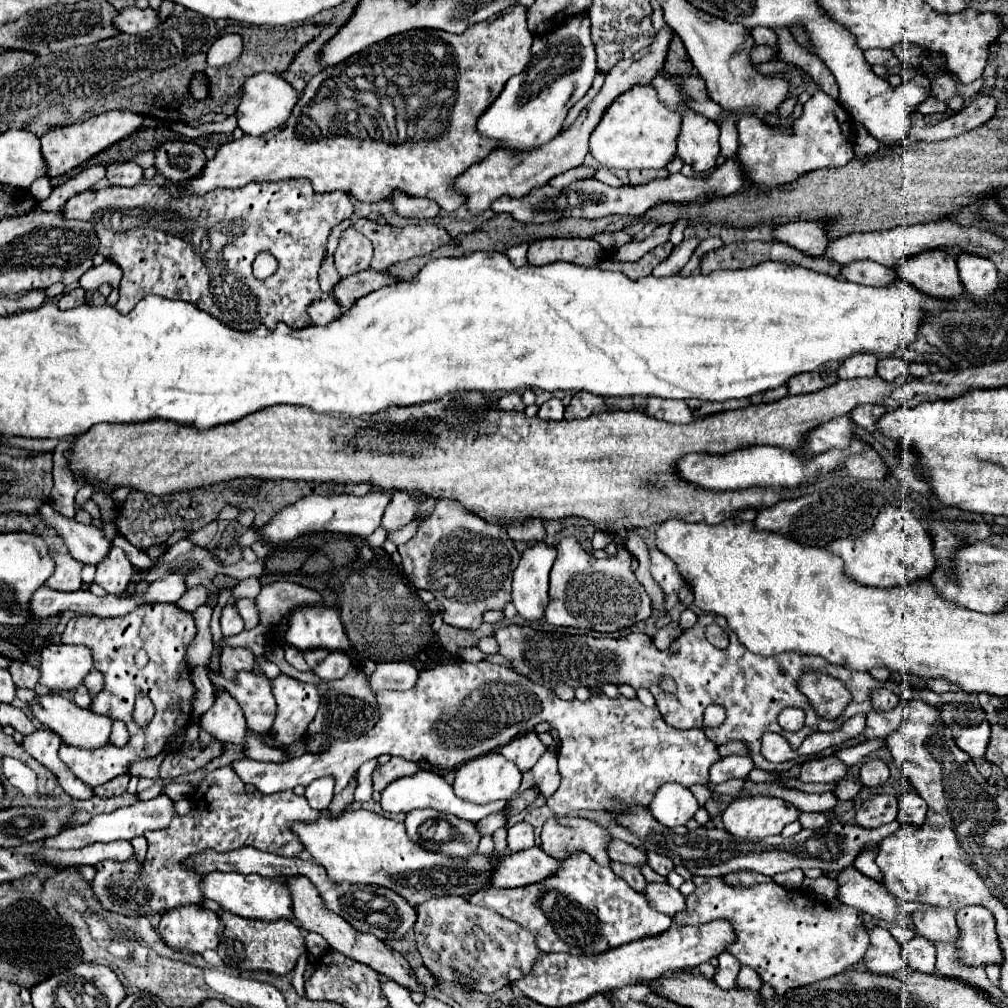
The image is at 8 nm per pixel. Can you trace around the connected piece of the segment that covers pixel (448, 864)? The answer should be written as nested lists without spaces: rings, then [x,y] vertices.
[[[321,809],[317,821],[293,821],[293,833],[297,833],[313,861],[327,871],[329,881],[387,887],[399,893],[409,905],[419,905],[431,897],[443,895],[465,897],[467,893],[489,885],[491,855],[475,853],[465,861],[425,851],[407,837],[403,823],[373,811],[357,809],[331,815],[329,809]]]

